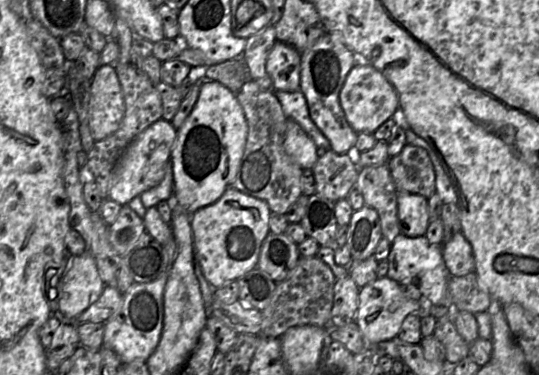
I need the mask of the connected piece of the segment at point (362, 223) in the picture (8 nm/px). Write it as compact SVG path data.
M368 206L353 212L347 230L346 246L352 260L364 260L372 257L383 238L378 213Z

